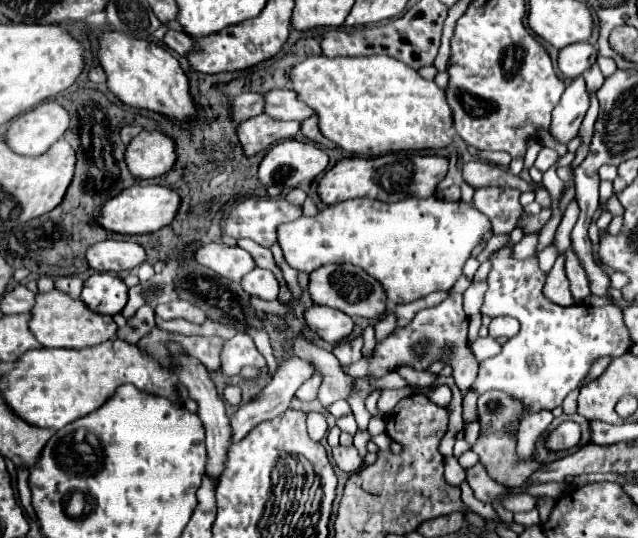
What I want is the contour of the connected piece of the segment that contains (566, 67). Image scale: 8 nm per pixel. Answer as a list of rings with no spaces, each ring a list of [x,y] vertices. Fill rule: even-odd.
[[[588,42],[570,44],[560,50],[558,68],[562,70],[564,76],[576,78],[594,64],[594,58],[596,58],[596,48],[592,44],[588,44]]]

